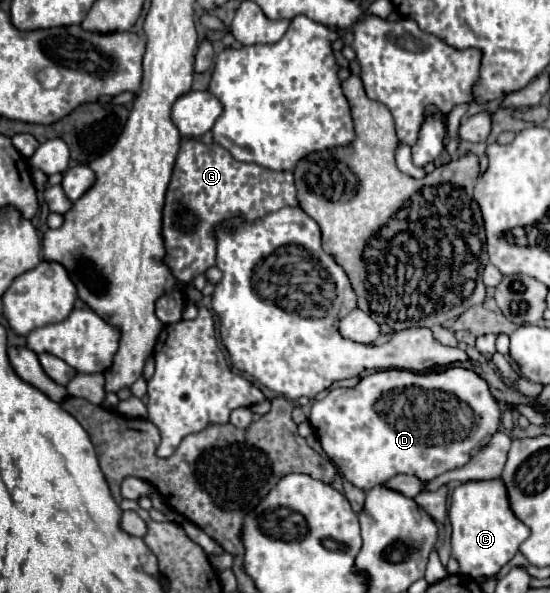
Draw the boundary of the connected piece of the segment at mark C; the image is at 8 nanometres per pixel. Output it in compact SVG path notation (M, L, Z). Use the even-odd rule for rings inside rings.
M503 479L467 481L455 487L449 507L451 521L451 547L453 557L459 561L461 575L469 577L493 577L517 551L519 545L529 537L529 527L521 523L509 507L509 495Z

